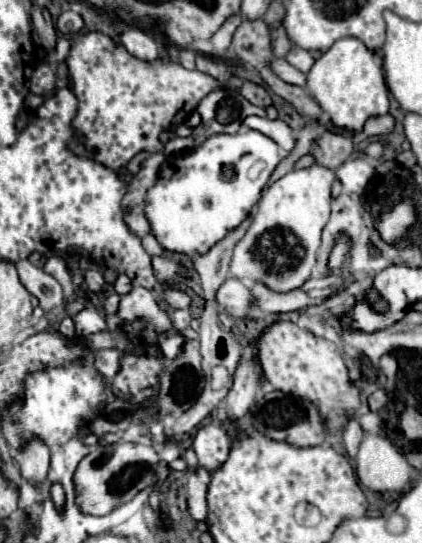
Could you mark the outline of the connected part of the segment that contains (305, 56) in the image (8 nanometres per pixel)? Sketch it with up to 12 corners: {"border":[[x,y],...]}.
{"border":[[293,46],[285,60],[301,72],[313,66],[311,52]]}

